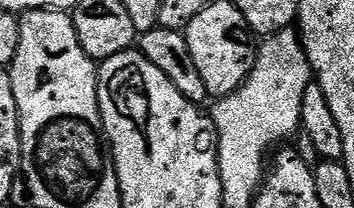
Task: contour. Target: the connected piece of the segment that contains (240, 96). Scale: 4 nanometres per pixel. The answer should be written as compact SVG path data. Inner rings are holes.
M283 28L273 36L267 37L259 45L256 54L256 64L252 67L252 73L244 80L244 84L238 90L234 90L229 96L215 101L216 109L211 109L212 121L216 124L216 138L221 145L236 144L232 153L226 156L232 164L248 164L255 156L260 156L271 144L279 145L288 142L292 135L301 131L301 114L303 106L303 94L308 84L313 83L314 73L310 62L306 58L304 48L300 44L299 35L292 28Z

